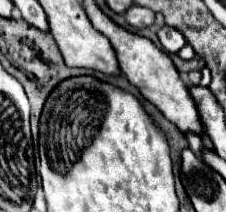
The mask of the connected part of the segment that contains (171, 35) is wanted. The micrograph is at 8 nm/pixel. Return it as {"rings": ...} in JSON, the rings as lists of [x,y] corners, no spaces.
{"rings":[[[167,25],[161,27],[161,31],[157,33],[157,37],[159,37],[161,45],[165,47],[165,51],[169,51],[169,53],[177,53],[185,45],[185,37],[177,29],[167,27]]]}

